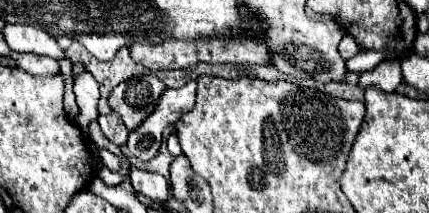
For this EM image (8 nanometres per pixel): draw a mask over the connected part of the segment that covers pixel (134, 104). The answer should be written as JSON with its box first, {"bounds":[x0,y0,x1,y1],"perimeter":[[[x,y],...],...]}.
{"bounds":[109,74,165,130],"perimeter":[[[155,74],[135,76],[113,88],[109,94],[109,106],[117,112],[127,130],[139,126],[157,106],[165,84]]]}

